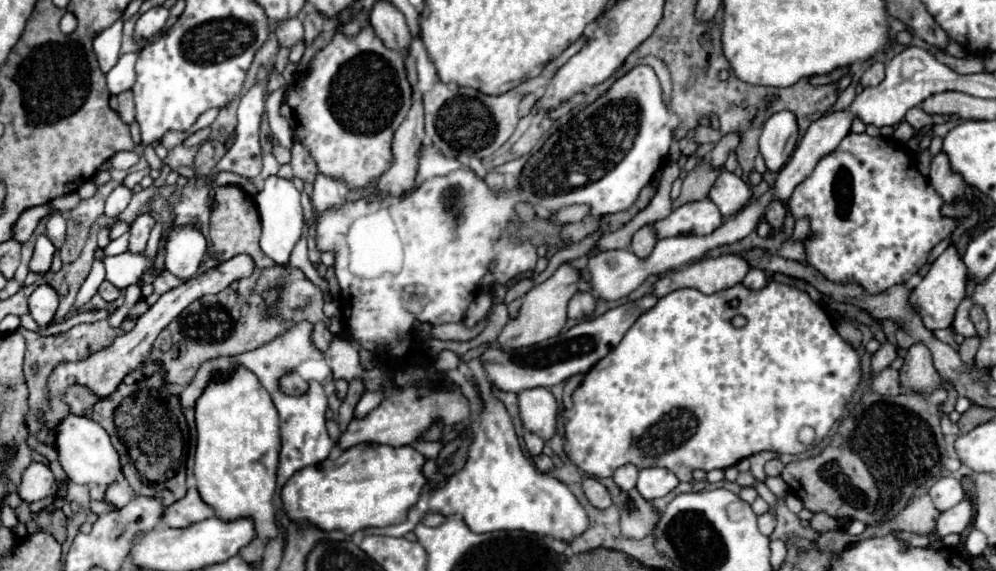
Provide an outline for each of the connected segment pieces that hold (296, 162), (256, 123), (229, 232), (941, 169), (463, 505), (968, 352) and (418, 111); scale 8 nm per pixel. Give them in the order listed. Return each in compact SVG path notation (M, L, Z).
M294 143L294 147L292 147L290 167L294 171L294 177L302 179L304 183L314 183L318 169L314 167L314 159L310 159L310 155L306 155L306 149L300 143Z
M258 71L258 83L240 99L236 139L230 151L216 163L216 171L232 171L246 179L256 177L262 169L260 159L260 115L264 113L264 77L266 71Z
M216 187L216 195L214 195L214 207L212 207L212 218L210 218L209 235L210 247L208 247L208 257L216 259L218 263L224 263L228 259L232 259L234 255L240 253L248 253L256 267L264 269L264 267L272 267L276 265L262 249L260 249L260 215L258 215L258 207L254 205L254 201L238 187Z
M940 151L938 155L932 157L930 181L932 181L932 187L944 197L946 203L950 203L954 197L964 197L964 193L966 193L962 175L952 171L948 155L944 151Z
M484 395L484 403L486 405L478 417L478 429L472 431L474 439L468 449L468 463L460 473L448 477L446 487L436 489L430 495L430 511L446 517L460 513L474 533L520 529L538 535L552 535L562 541L582 535L588 527L582 505L564 483L550 473L538 473L528 461L520 449L512 419L502 403L488 395Z
M970 337L970 339L966 339L966 341L962 343L962 359L964 359L964 361L972 363L974 355L976 355L976 351L978 351L978 343L980 343L978 337Z
M408 57L406 59L406 69L408 69L408 79L414 87L414 105L406 117L406 121L398 127L398 131L394 133L394 141L392 141L392 153L394 153L394 163L392 167L378 179L378 185L376 185L376 191L382 193L382 195L394 195L394 197L400 197L404 193L408 193L412 187L414 187L414 179L416 179L416 171L418 171L418 153L422 146L428 146L433 144L428 135L426 135L426 111L424 111L424 101L422 97L426 93L418 93L416 89L416 65L414 65L414 59Z

